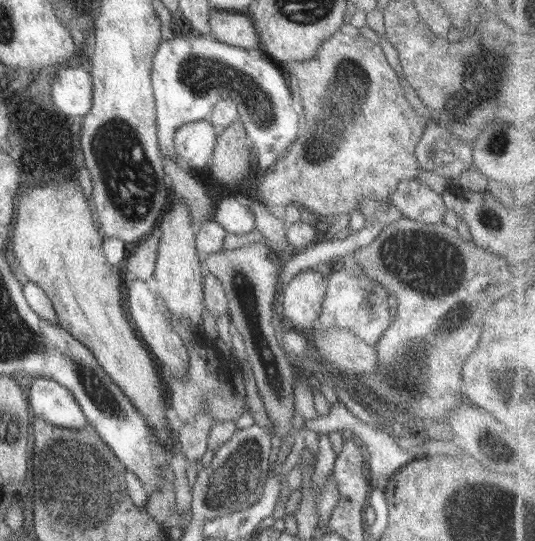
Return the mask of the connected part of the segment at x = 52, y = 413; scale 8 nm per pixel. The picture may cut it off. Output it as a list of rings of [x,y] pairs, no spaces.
[[[32,378],[27,399],[33,416],[65,429],[83,429],[88,421],[73,393],[53,379]]]

